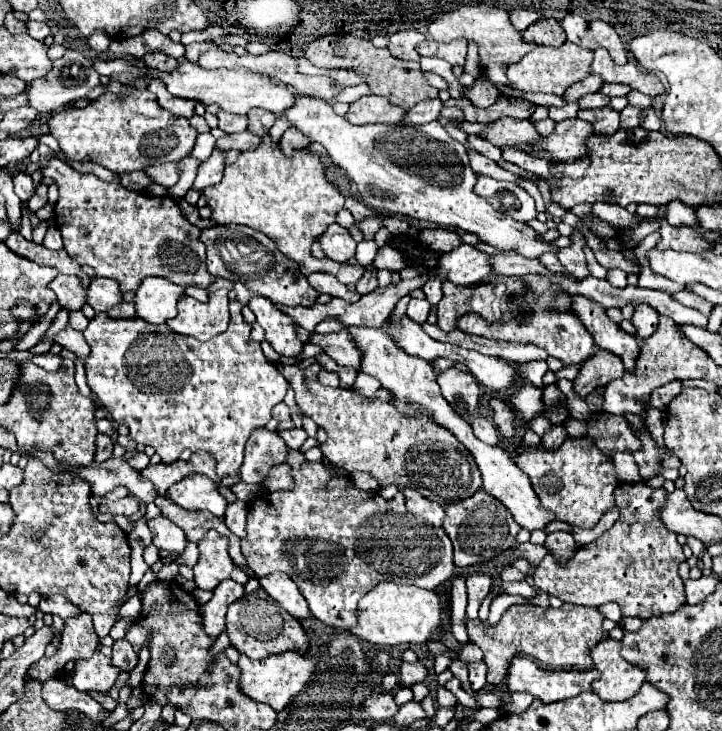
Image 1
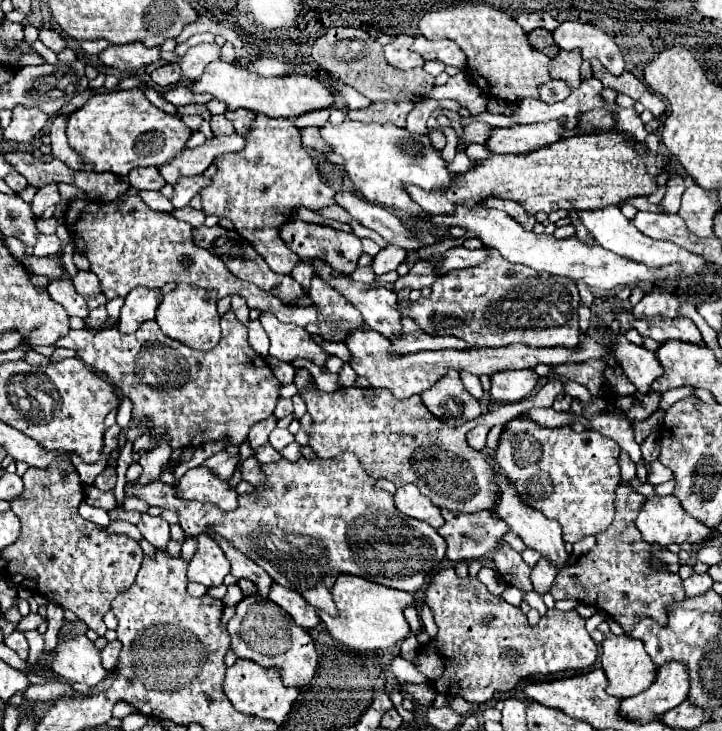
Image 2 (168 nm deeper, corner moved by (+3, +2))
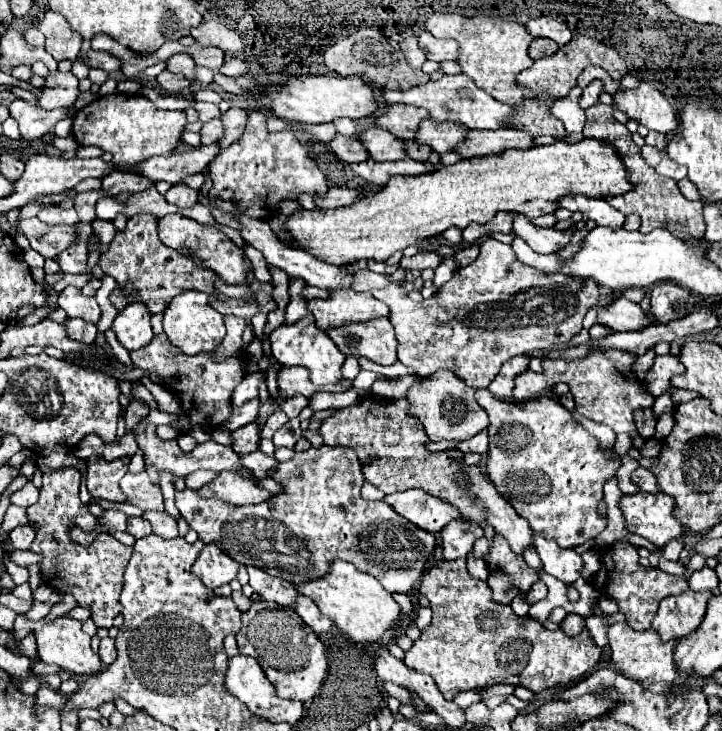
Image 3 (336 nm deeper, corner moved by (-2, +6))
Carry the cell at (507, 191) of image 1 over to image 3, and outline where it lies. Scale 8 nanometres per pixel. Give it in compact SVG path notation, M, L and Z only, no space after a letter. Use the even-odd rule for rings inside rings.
M511 214L511 216L513 216L513 230L517 230L515 234L521 234L521 238L525 238L525 242L537 252L547 254L549 250L553 250L553 246L561 246L561 242L571 240L571 232L559 236L559 232L553 228L539 228L531 224L525 214Z

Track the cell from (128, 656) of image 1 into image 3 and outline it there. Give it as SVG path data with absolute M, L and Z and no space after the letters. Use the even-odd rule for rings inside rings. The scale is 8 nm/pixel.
M103 638L101 640L101 646L99 646L99 656L103 660L105 666L109 666L115 658L117 658L117 648L115 648L115 640L113 638Z

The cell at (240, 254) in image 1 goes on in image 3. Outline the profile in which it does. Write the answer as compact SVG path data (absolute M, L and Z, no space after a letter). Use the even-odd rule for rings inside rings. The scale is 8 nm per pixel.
M169 214L169 216L165 216L165 218L159 220L159 234L161 234L161 240L169 248L195 254L199 260L203 260L205 266L209 266L211 270L215 270L217 274L221 274L221 278L227 284L245 284L247 282L247 274L255 272L253 266L247 266L243 248L239 248L233 240L227 238L227 234L223 234L215 226L199 224L199 222L195 222L191 218L185 218L181 214Z

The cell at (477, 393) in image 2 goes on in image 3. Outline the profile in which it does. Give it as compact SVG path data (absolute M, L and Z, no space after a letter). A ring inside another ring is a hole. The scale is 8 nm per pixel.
M479 388L479 390L475 390L475 400L487 410L489 420L491 420L491 426L489 426L489 462L487 462L487 474L489 474L489 478L493 480L493 484L497 486L497 490L513 504L513 508L519 512L519 516L527 518L533 530L541 530L547 538L557 540L557 544L563 546L563 548L573 548L573 546L585 544L587 540L593 540L599 532L603 532L603 530L607 528L607 516L599 514L597 506L599 506L599 502L603 500L603 486L605 486L605 482L611 480L611 478L615 476L615 472L619 470L619 466L621 466L619 454L615 454L615 450L611 450L611 456L609 456L609 454L599 446L599 442L593 440L593 438L571 418L569 410L565 410L565 408L559 404L559 400L553 400L549 394L531 398L531 400L521 400L521 402L505 402L505 400L495 398L487 388Z

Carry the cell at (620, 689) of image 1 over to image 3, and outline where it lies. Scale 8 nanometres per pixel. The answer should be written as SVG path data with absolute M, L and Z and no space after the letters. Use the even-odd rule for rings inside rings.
M615 622L609 626L609 646L611 646L611 662L613 668L619 670L623 676L637 680L637 682L675 682L677 680L677 670L673 666L673 650L675 650L675 642L667 642L661 644L659 634L649 628L645 632L637 632L633 628L629 628L625 622Z

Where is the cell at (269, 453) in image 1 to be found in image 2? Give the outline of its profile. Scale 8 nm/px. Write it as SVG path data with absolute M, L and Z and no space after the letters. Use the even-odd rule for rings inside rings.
M272 416L272 418L266 418L266 420L262 420L262 422L258 422L258 424L254 424L254 426L250 428L248 442L250 442L252 450L256 450L256 448L260 448L262 444L268 442L268 436L270 436L270 432L276 428L276 422L278 422L278 420Z

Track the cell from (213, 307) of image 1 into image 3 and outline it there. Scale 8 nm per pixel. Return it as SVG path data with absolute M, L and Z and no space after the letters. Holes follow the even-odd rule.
M183 290L169 302L169 306L165 308L163 328L165 328L167 338L175 346L179 346L185 354L201 354L205 350L215 350L225 338L223 316L211 308L209 294L199 292L199 290Z

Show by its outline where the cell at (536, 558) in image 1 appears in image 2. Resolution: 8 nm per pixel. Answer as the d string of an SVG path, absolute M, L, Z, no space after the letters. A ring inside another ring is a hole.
M500 544L496 548L496 552L492 556L492 562L494 562L494 568L500 572L502 580L508 586L516 586L516 588L520 588L524 592L532 590L532 584L530 584L532 568L508 544Z

